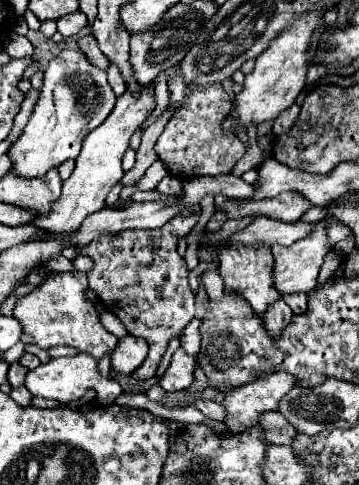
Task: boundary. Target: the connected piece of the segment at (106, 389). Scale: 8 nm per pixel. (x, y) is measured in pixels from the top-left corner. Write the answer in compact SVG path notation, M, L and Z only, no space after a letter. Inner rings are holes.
M77 353L75 357L51 359L49 363L39 365L37 369L27 373L25 387L37 397L45 397L45 399L61 401L61 403L69 403L69 401L81 399L89 389L93 389L97 393L96 400L99 405L111 405L115 401L115 397L119 397L123 393L123 389L117 383L117 379L103 377L99 373L99 369L97 369L97 361L93 357L87 357L85 353Z

